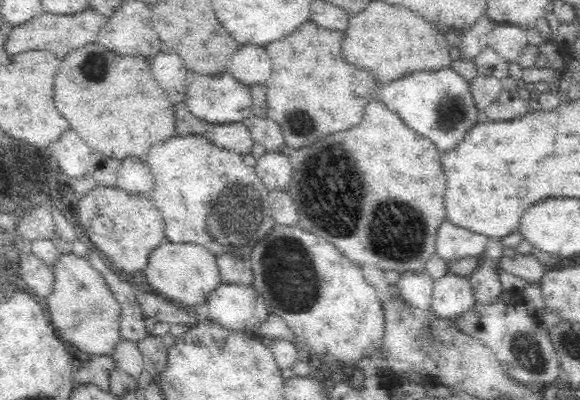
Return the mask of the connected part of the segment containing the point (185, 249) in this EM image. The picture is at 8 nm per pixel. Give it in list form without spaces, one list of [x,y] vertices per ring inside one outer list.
[[[162,244],[150,254],[150,262],[146,272],[143,272],[146,282],[156,293],[164,295],[171,302],[175,302],[182,308],[191,310],[196,304],[205,304],[210,295],[223,282],[217,256],[212,251],[198,244]]]

